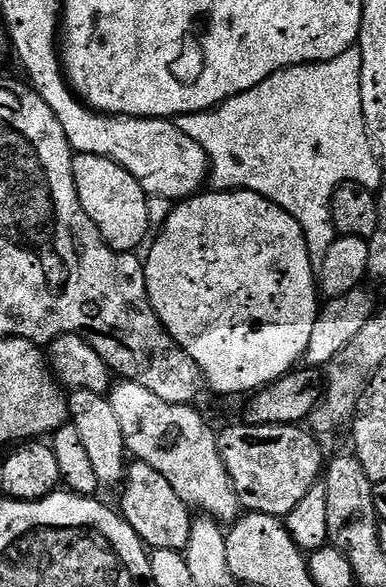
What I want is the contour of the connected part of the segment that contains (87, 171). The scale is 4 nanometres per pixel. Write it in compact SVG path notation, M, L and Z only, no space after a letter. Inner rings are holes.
M94 154L73 155L72 169L82 210L90 214L90 222L98 226L102 238L111 246L112 251L135 253L136 247L144 239L149 239L148 223L151 222L152 216L148 213L150 197L142 190L142 186L138 186L134 174L130 174L110 158Z

